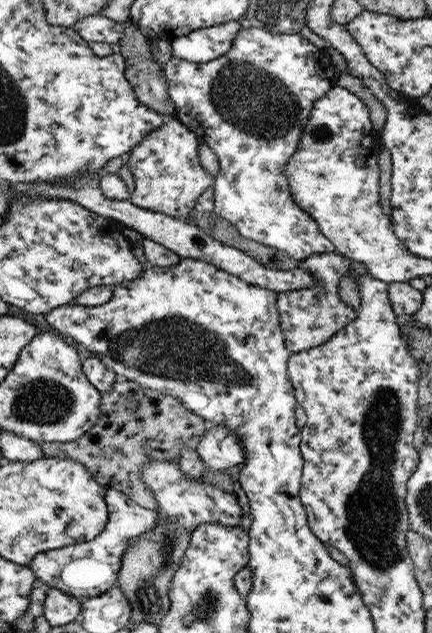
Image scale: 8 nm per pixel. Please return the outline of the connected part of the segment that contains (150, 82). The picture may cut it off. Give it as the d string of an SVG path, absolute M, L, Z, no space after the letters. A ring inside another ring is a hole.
M132 22L125 24L123 37L117 43L110 44L113 53L122 54L127 64L127 78L129 83L135 88L137 99L145 105L153 108L161 114L171 116L176 111L175 104L171 101L168 94L169 79L165 71L152 58L152 47L150 47L150 38L148 38Z

